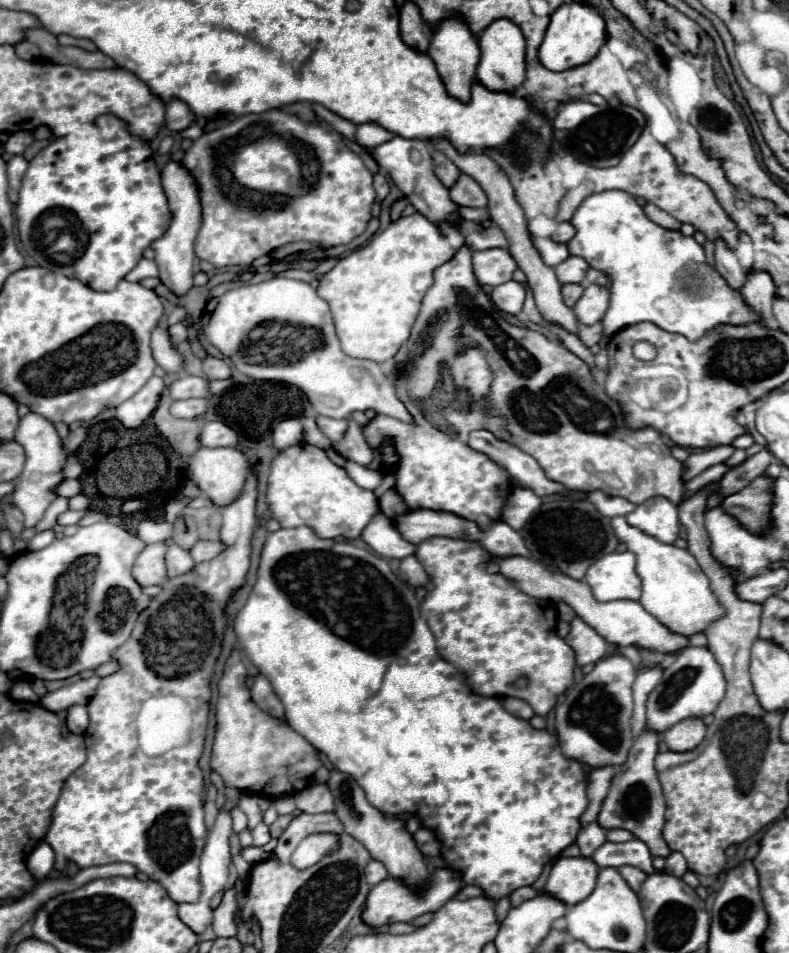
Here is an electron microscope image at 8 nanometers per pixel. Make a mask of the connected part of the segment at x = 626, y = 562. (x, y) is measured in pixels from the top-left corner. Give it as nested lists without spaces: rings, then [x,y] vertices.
[[[625,550],[625,552],[611,552],[593,562],[583,578],[589,588],[593,590],[593,596],[599,598],[601,602],[607,600],[617,600],[617,598],[639,598],[641,596],[641,578],[635,570],[635,554]]]

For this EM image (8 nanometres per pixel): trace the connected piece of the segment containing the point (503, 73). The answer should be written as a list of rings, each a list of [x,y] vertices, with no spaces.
[[[495,20],[491,26],[485,28],[485,32],[479,36],[479,48],[481,48],[481,60],[477,66],[477,74],[481,68],[481,76],[477,80],[491,92],[509,92],[513,94],[519,86],[523,86],[525,80],[525,38],[511,20]]]

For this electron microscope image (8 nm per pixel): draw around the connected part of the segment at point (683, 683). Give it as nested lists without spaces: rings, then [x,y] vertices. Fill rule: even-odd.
[[[689,646],[663,672],[661,682],[649,694],[649,698],[647,698],[647,730],[663,734],[671,726],[675,726],[677,722],[681,722],[685,718],[693,718],[693,716],[705,718],[707,714],[715,712],[723,694],[725,694],[723,672],[721,672],[721,666],[717,664],[715,656],[709,652],[709,648]]]

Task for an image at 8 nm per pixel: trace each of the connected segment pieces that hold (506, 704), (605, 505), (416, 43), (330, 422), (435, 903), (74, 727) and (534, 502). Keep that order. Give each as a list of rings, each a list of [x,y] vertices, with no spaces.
[[[499,698],[499,702],[503,704],[503,708],[507,712],[511,712],[511,714],[515,714],[519,718],[527,718],[529,720],[533,716],[533,708],[521,698]]]
[[[595,490],[587,496],[595,508],[607,516],[607,518],[617,518],[617,516],[627,516],[631,510],[635,510],[635,504],[627,502],[627,498],[621,498],[621,496],[611,496],[603,490]]]
[[[405,2],[405,6],[401,8],[401,22],[399,22],[401,40],[417,52],[427,52],[429,34],[425,30],[429,30],[429,26],[423,22],[419,8],[413,2]]]
[[[315,416],[315,422],[319,426],[319,430],[331,440],[331,442],[337,442],[345,428],[347,428],[347,420],[335,420],[335,418],[327,418],[327,416]]]
[[[449,868],[437,870],[431,876],[427,892],[413,892],[405,884],[401,884],[399,880],[387,878],[383,882],[379,882],[379,886],[371,888],[371,892],[365,900],[361,920],[369,928],[381,928],[381,926],[389,926],[389,924],[395,924],[395,922],[413,922],[417,916],[421,916],[425,912],[437,912],[447,900],[451,900],[459,892],[459,888],[461,888],[461,878],[459,878],[457,872],[453,872]]]
[[[75,704],[75,706],[71,706],[69,710],[67,710],[67,730],[71,732],[71,734],[85,734],[85,730],[87,730],[87,724],[89,724],[89,716],[87,716],[87,708],[85,706],[79,706],[79,704]]]
[[[513,488],[503,512],[501,512],[501,520],[505,524],[509,524],[513,530],[521,530],[527,522],[527,518],[531,518],[531,514],[541,506],[541,498],[529,490],[529,488]]]

